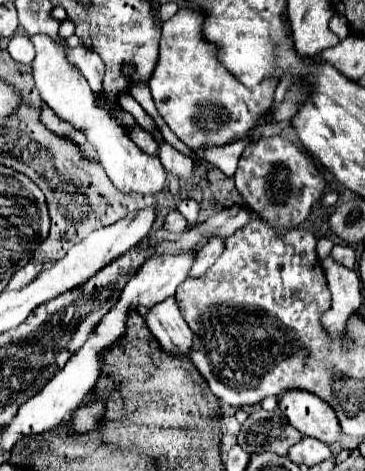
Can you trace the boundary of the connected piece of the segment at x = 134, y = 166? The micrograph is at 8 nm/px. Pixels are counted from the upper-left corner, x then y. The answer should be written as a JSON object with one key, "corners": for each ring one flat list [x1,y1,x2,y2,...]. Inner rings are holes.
{"corners":[[45,34,31,36,31,42,35,46,35,60,31,66,33,66,35,84,37,84,41,98,49,104,49,108,53,108,53,112,61,120,67,120,75,128,81,128,87,132,89,142,95,144,99,158,101,158,101,166,105,168,105,172,111,178,111,182,115,184,115,188,121,190,123,194,131,194,131,192,157,194,157,192,161,192,167,184,165,168,159,164,159,160,155,156,141,152,137,148,137,144,131,140,131,136,123,128,119,128,115,118,111,118,109,112,99,106,99,98,89,88,89,84,81,76,81,72,75,66,67,64,63,48,59,48]]}

